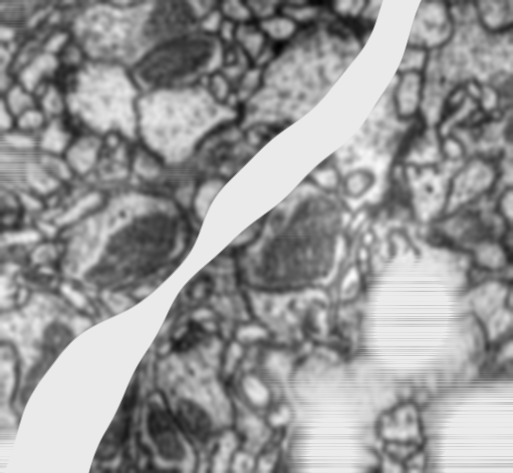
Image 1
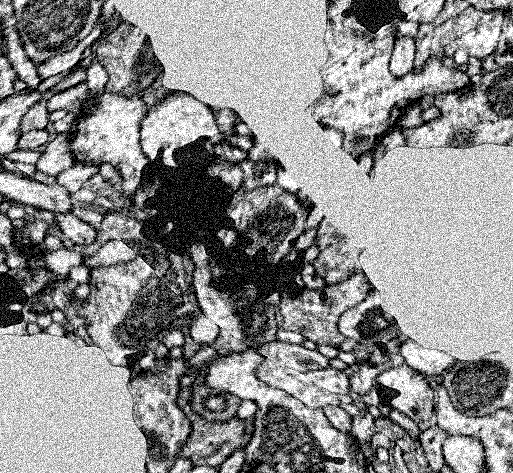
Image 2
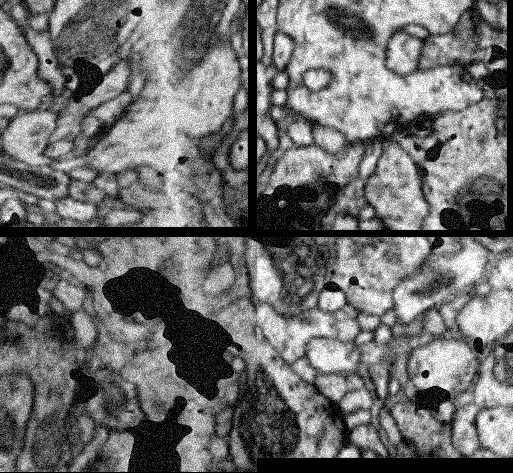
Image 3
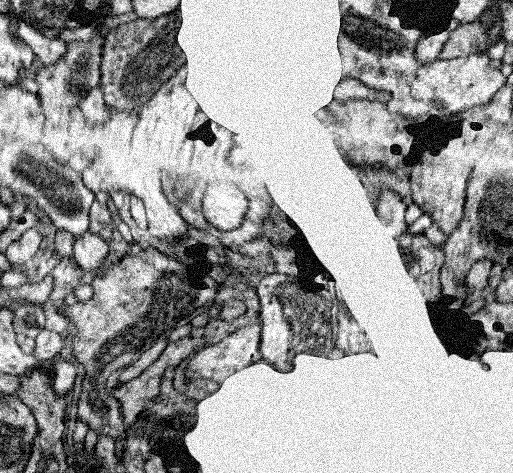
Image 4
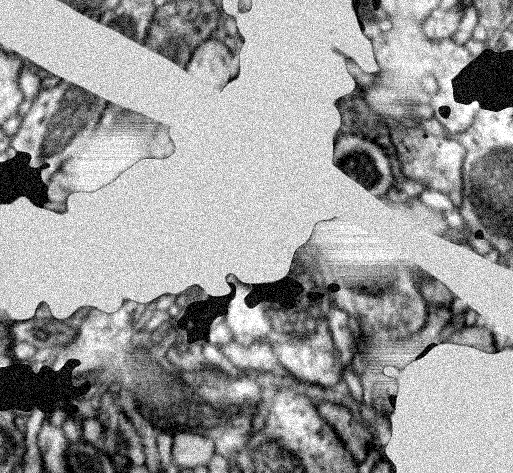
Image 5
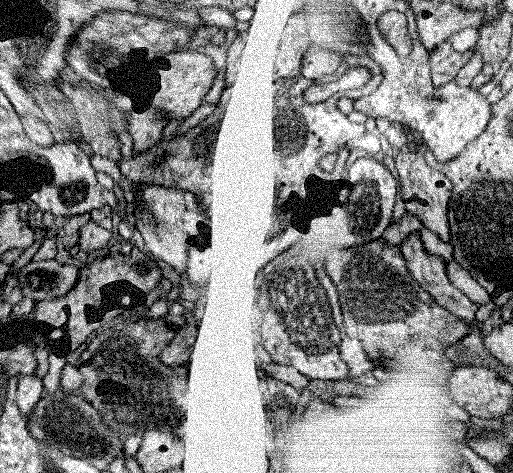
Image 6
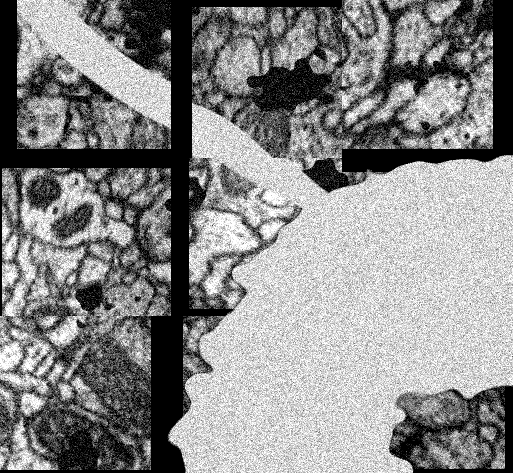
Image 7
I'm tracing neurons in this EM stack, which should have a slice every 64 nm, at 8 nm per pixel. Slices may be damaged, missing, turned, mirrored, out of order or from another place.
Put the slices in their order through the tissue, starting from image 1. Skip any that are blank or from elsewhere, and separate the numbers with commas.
1, 2, 3, 4, 5, 6, 7

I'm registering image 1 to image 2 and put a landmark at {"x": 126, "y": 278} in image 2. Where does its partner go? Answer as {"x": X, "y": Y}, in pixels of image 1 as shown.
{"x": 99, "y": 229}

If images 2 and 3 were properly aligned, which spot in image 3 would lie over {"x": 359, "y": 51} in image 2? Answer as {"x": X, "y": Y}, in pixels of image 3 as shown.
{"x": 342, "y": 36}

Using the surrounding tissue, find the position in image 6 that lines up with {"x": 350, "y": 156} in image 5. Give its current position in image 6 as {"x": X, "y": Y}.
{"x": 362, "y": 189}

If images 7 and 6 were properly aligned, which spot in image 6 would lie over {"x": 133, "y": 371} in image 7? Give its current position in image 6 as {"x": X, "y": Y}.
{"x": 139, "y": 362}

